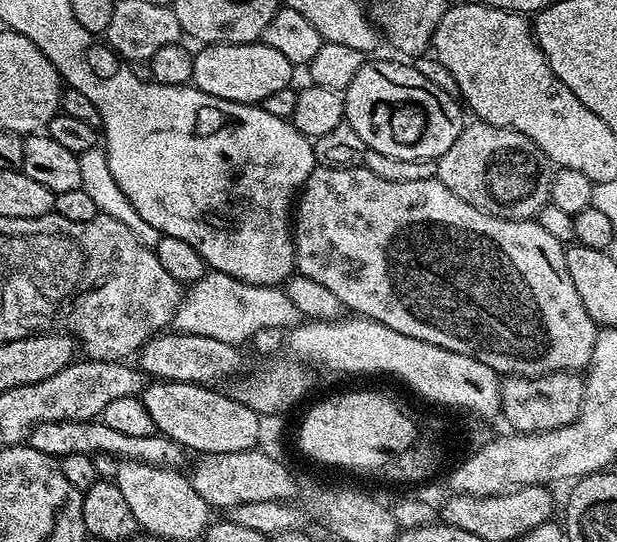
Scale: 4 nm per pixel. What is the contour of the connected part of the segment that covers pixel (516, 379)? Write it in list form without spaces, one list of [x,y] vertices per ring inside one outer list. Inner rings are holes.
[[[553,371],[551,375],[510,375],[500,383],[502,392],[501,418],[511,423],[518,433],[551,431],[567,427],[582,411],[584,383],[577,374],[569,371]]]

